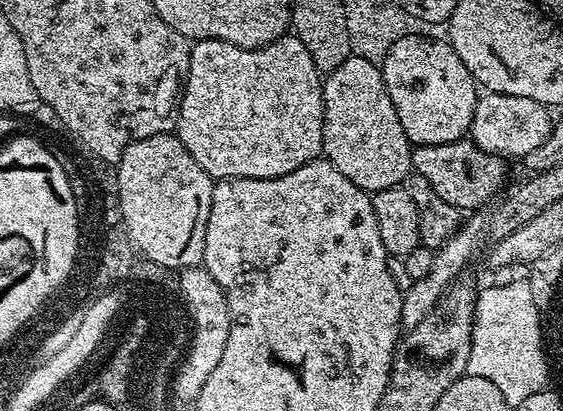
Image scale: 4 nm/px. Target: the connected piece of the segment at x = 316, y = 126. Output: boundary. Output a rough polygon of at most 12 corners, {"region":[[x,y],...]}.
{"region":[[194,41],[177,135],[215,182],[323,156],[305,42]]}

